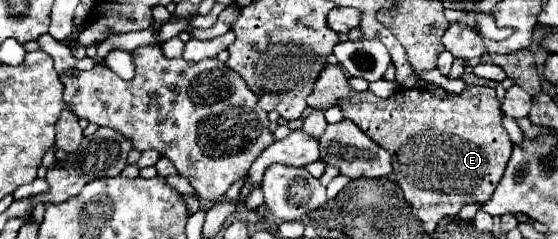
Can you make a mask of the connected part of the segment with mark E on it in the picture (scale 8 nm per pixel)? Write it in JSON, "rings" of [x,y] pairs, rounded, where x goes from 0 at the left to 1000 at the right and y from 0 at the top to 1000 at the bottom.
{"rings":[[[590,268],[568,326],[565,377],[554,402],[550,435],[568,460],[586,460],[590,444],[604,435],[615,469],[615,494],[633,502],[672,603],[701,644],[708,753],[754,929],[787,929],[801,904],[812,912],[833,854],[866,854],[869,837],[876,837],[905,720],[919,628],[912,561],[898,527],[898,452],[884,368],[837,360],[826,393],[805,393],[801,410],[783,410],[765,368],[719,368],[701,410],[686,418],[665,385],[636,385],[625,360],[624,322],[615,293]]]}

